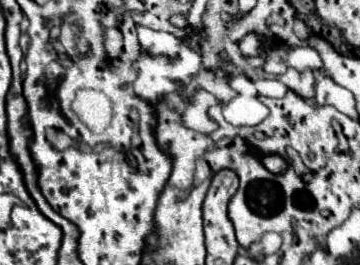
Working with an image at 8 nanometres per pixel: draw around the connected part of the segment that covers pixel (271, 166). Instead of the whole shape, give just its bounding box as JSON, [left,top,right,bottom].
[261,155,287,173]

